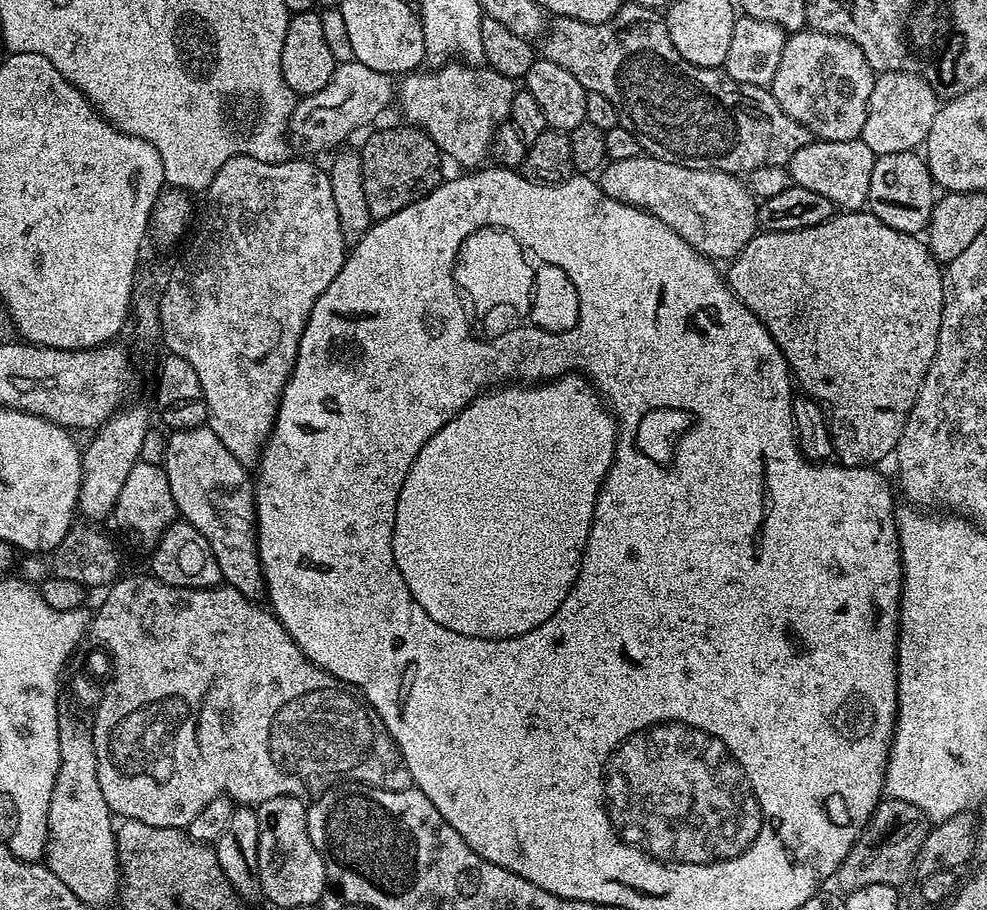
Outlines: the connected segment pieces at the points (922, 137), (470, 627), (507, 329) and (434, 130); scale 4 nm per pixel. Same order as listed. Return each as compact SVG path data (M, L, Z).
M902 71L879 73L871 91L860 139L877 156L915 151L927 141L939 105L936 92L920 76Z
M569 374L547 382L536 382L531 386L501 386L489 390L467 404L446 426L442 426L442 430L438 430L438 434L434 434L434 438L422 446L418 458L414 458L414 466L410 466L410 474L398 494L396 525L392 535L392 553L396 565L402 578L406 578L406 586L410 586L410 594L414 594L418 606L422 606L422 610L426 610L434 622L446 626L446 630L483 640L505 640L521 636L551 619L563 607L580 577L584 552L588 549L588 535L592 523L596 521L600 494L616 460L616 424L617 417L610 411L592 381L586 376Z
M484 220L484 224L476 224L476 228L468 228L464 236L460 236L460 244L456 244L456 256L452 256L452 292L456 292L456 304L460 304L460 316L464 316L464 328L468 328L468 340L472 344L484 344L484 348L504 348L504 344L512 344L512 336L516 336L516 330L525 327L528 315L532 312L532 287L536 284L536 272L544 271L544 276L548 280L561 280L567 282L570 278L569 268L564 268L564 264L556 264L556 260L546 260L540 257L540 252L516 232L516 228L508 228L508 224L492 224L492 220Z
M449 62L435 70L417 70L403 77L398 84L398 104L400 100L400 112L404 115L403 123L424 132L447 159L449 156L454 163L461 164L464 168L479 169L489 163L488 152L490 156L498 129L502 122L508 120L512 101L508 97L508 87L512 83L513 81L498 74L493 68L473 66L463 62Z

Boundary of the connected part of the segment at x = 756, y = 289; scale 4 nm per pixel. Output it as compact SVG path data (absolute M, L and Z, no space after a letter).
M844 210L839 214L832 217L831 220L822 222L818 226L810 226L806 230L794 230L793 232L766 232L761 231L759 234L752 237L752 241L741 250L741 252L734 257L731 261L730 267L732 269L726 272L726 279L728 282L728 287L732 289L733 294L735 294L738 299L745 304L745 306L750 309L750 311L761 320L766 326L766 330L770 330L770 334L774 338L774 342L782 349L784 356L788 360L790 366L795 366L798 370L800 380L804 380L804 384L808 384L808 388L812 388L812 392L816 392L816 395L825 397L828 401L833 401L837 403L838 410L840 411L841 417L844 419L842 446L839 447L842 453L842 459L845 462L846 468L862 468L865 466L876 466L879 465L879 460L884 460L895 453L896 447L900 439L904 437L904 427L908 425L908 417L912 415L912 408L916 404L916 399L920 393L920 388L924 384L924 379L926 378L930 366L936 360L936 351L938 350L938 342L940 341L940 327L942 326L942 314L944 313L944 277L942 275L942 268L938 261L932 257L932 253L927 245L927 243L921 242L920 244L915 235L899 232L894 230L890 226L886 226L879 218L877 218L872 212L867 210Z

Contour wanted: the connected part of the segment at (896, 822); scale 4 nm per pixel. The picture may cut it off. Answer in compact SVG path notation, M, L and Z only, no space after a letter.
M891 798L881 799L872 819L856 845L848 851L848 857L840 863L839 879L844 879L845 889L853 890L864 886L894 884L904 886L917 871L920 851L930 831L927 812L910 802Z

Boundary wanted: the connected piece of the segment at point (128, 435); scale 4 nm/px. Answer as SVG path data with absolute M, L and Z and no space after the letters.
M136 404L133 408L121 407L112 416L108 417L99 428L95 429L92 441L88 448L83 449L84 481L80 487L79 511L89 516L89 521L98 522L103 516L113 515L118 494L126 486L130 472L136 464L141 463L144 452L144 443L148 440L148 412L142 405Z

